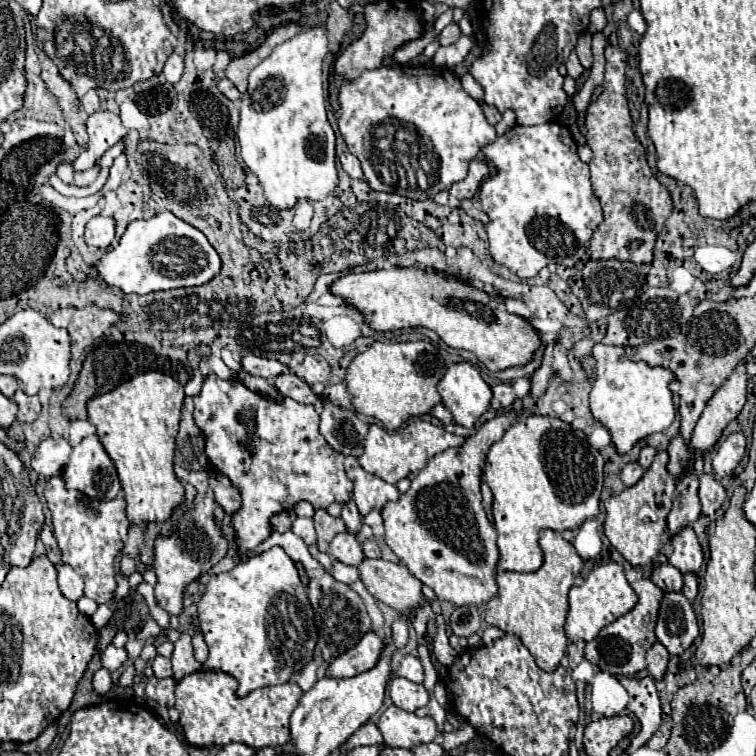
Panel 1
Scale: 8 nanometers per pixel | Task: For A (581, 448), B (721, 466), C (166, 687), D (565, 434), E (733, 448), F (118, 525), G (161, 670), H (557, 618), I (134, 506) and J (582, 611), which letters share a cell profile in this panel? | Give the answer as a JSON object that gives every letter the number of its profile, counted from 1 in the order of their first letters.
{"A":1,"B":2,"C":3,"D":1,"E":2,"F":4,"G":5,"H":6,"I":7,"J":8}

